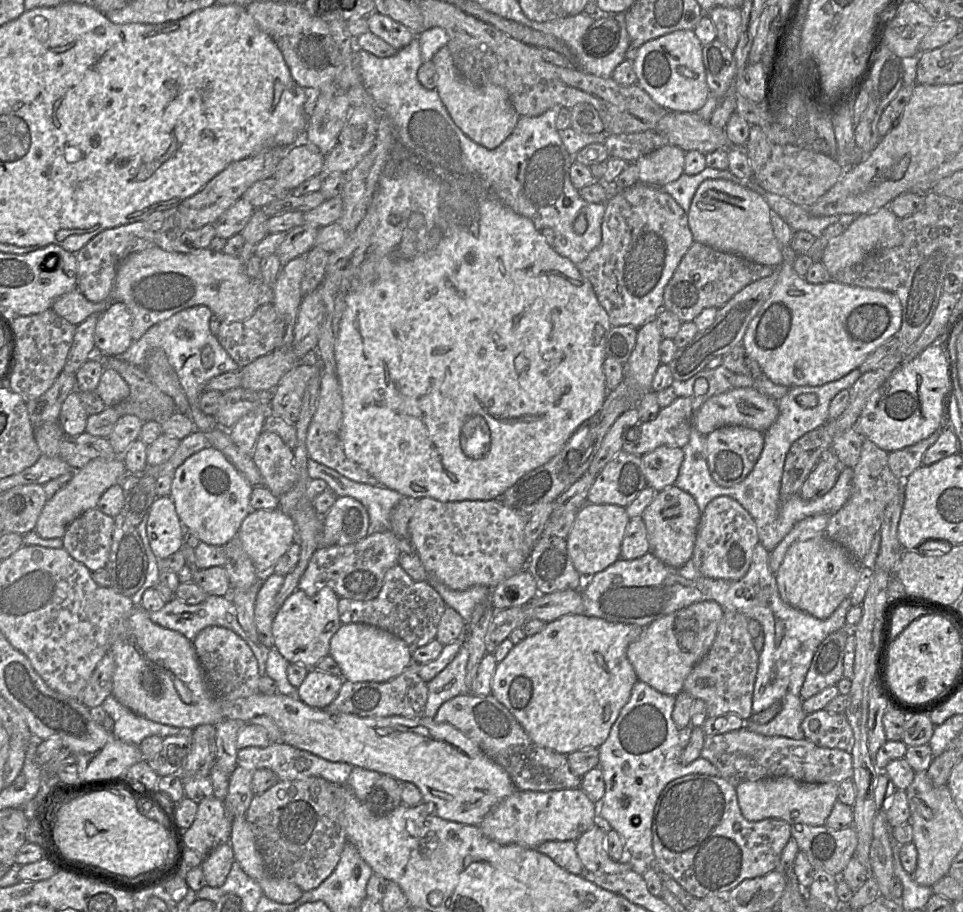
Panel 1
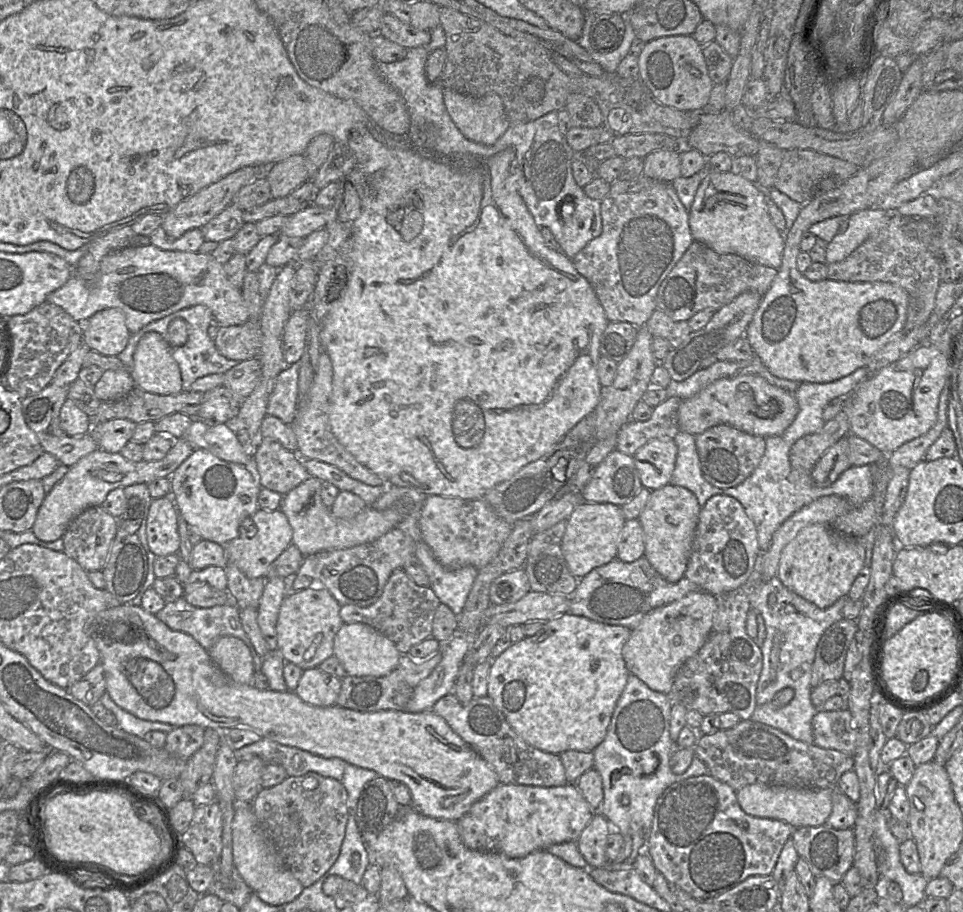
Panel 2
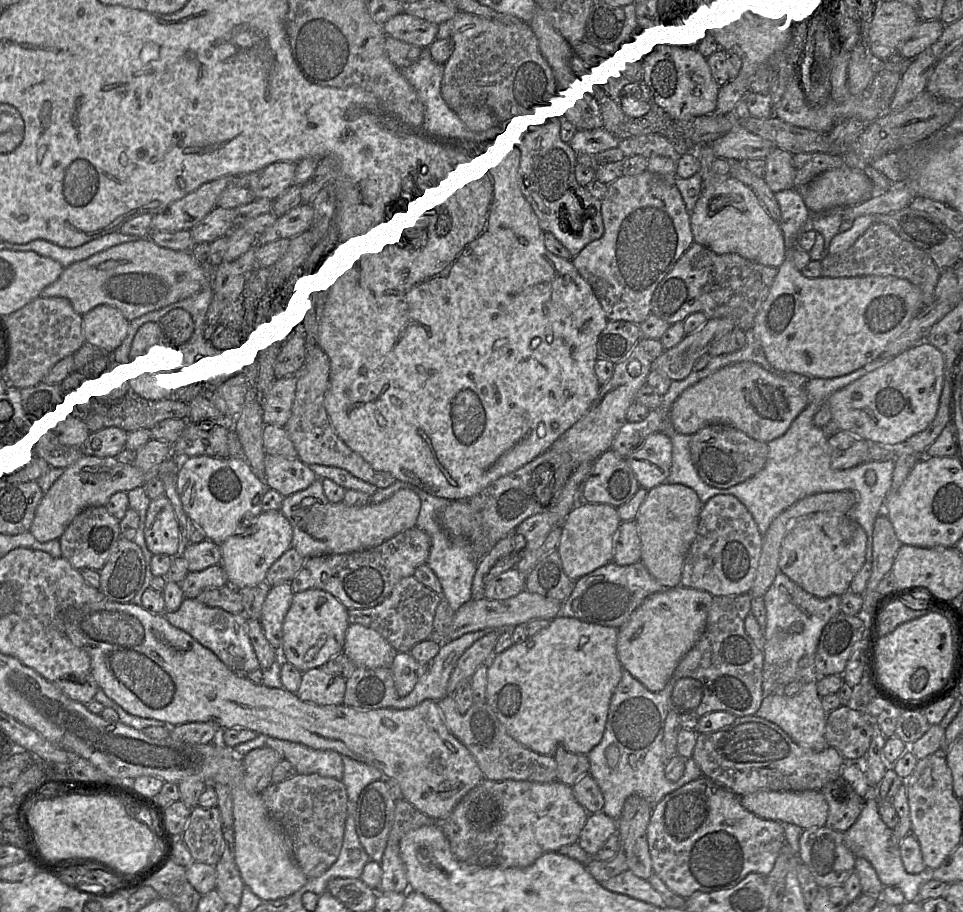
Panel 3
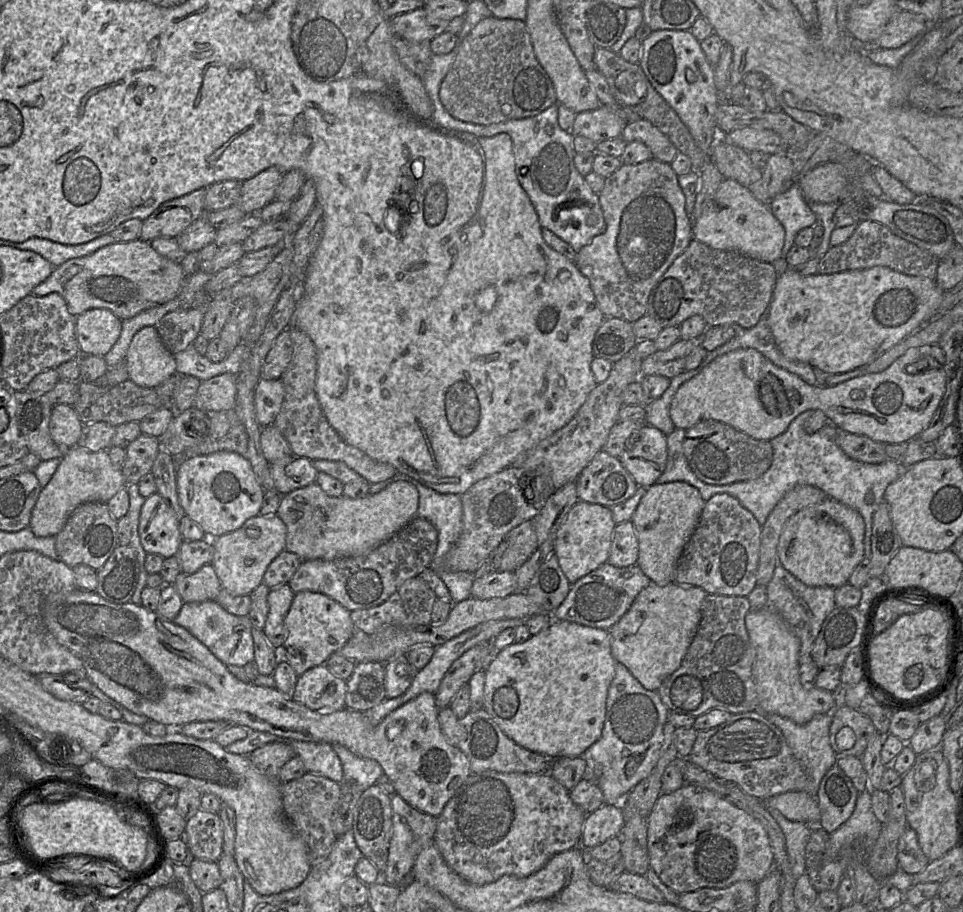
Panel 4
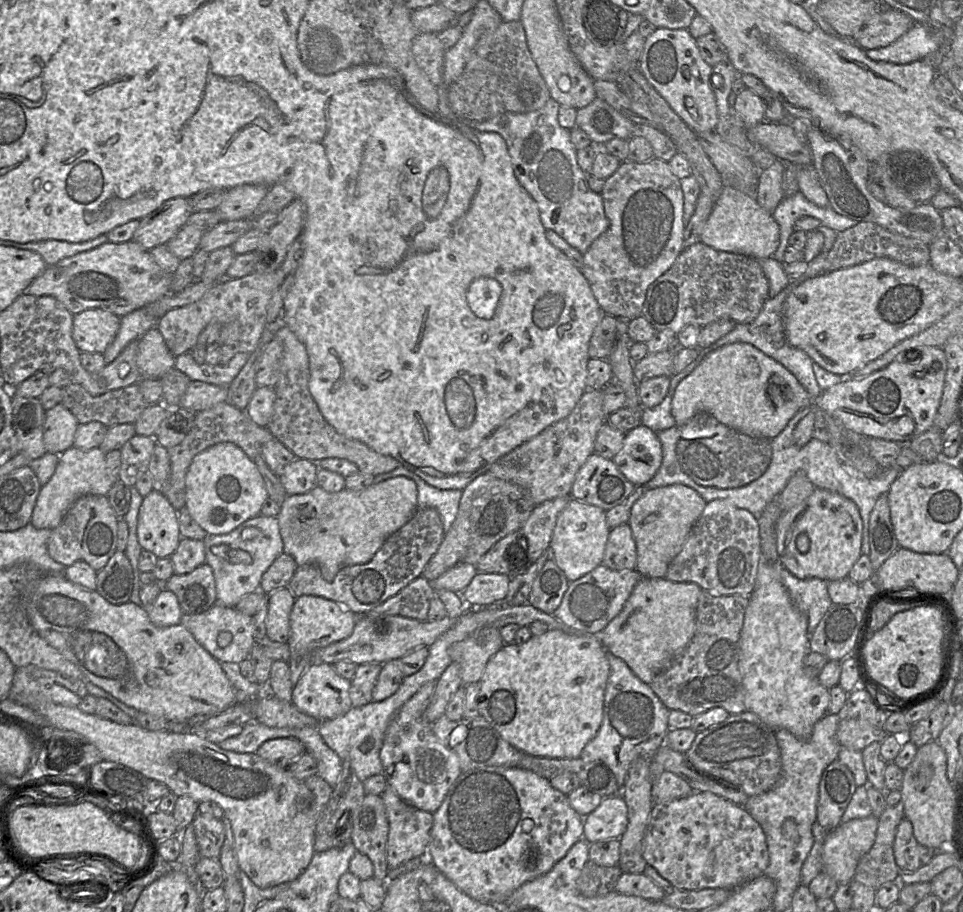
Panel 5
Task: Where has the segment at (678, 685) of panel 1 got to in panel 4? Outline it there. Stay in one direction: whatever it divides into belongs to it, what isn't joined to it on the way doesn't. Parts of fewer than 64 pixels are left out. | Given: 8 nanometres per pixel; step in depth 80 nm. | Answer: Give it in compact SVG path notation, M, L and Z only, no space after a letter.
M653 582L642 589L629 610L608 629L613 658L625 665L647 690L656 691L676 671L690 646L701 620L701 607L707 593L700 587L683 587L677 583L659 586Z

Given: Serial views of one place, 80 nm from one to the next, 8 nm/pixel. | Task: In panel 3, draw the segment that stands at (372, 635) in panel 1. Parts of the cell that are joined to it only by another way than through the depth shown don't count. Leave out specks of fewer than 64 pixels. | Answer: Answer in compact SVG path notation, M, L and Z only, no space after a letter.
M350 624L342 652L357 668L390 667L396 651L378 632Z

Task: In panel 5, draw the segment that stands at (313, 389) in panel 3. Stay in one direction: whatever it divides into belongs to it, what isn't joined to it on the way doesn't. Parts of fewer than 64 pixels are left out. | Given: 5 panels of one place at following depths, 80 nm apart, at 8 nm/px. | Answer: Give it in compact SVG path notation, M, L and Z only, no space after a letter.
M281 323L276 326L273 338L277 338L283 345L283 356L280 362L279 379L274 386L276 399L271 420L267 426L271 434L285 445L296 458L304 458L313 461L314 463L325 458L342 458L357 465L359 472L377 476L379 474L393 471L401 466L400 462L391 456L379 454L368 447L366 444L349 439L333 428L320 412L315 400L309 390L309 357L305 345L298 337L285 325Z

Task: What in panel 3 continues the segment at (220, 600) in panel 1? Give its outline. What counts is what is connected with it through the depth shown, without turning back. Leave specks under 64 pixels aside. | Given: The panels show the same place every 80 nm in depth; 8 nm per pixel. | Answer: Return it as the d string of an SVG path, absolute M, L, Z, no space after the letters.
M185 598L175 612L164 612L167 621L179 628L201 645L211 650L227 667L237 674L244 675L260 668L256 653L248 635L248 617L232 614L219 607L209 607L197 599Z

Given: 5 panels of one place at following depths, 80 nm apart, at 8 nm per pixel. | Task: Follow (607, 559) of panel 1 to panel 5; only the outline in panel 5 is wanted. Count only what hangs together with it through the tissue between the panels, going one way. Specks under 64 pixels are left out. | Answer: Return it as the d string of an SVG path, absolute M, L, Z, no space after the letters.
M574 498L570 499L557 517L549 546L551 557L570 582L602 564L610 530L605 510Z

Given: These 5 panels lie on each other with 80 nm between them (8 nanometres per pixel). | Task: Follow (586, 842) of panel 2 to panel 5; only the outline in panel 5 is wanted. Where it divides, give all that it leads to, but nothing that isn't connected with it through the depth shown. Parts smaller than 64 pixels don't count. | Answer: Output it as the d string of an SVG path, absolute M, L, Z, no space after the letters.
M621 795L604 798L600 805L583 819L583 838L590 844L607 839L620 839L628 825L628 808Z

